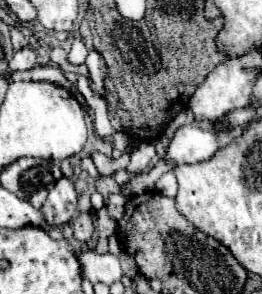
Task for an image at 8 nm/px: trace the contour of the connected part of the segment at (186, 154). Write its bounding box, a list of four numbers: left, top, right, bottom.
[166,126,220,164]

